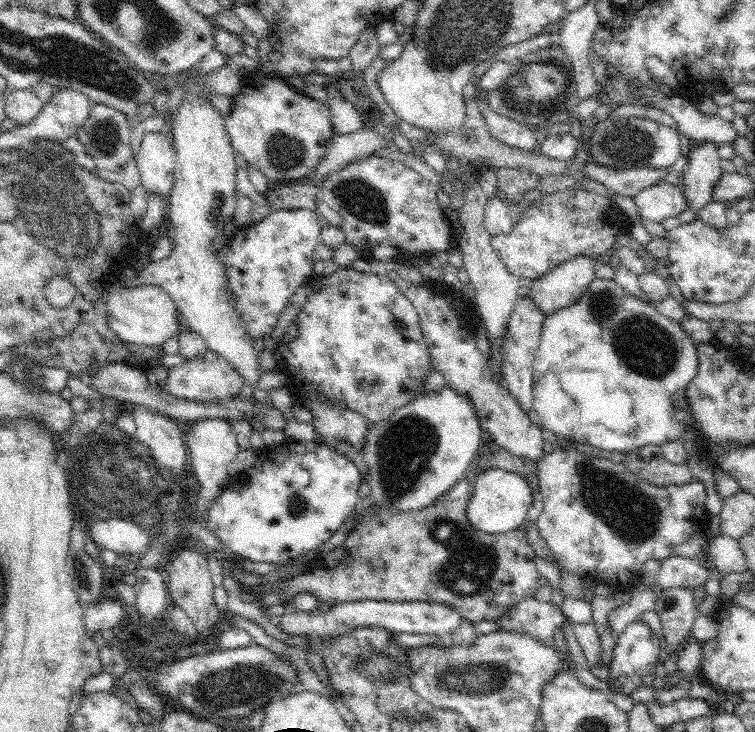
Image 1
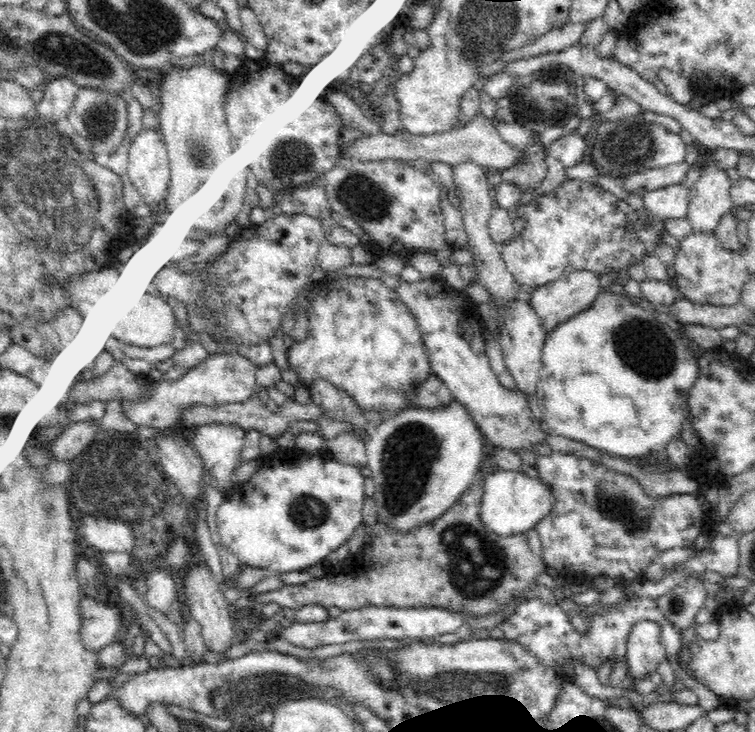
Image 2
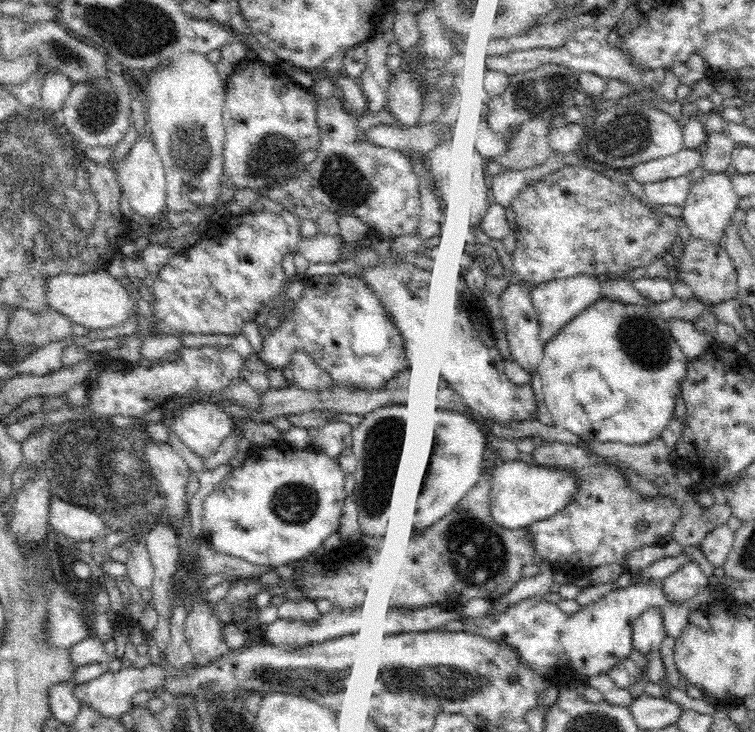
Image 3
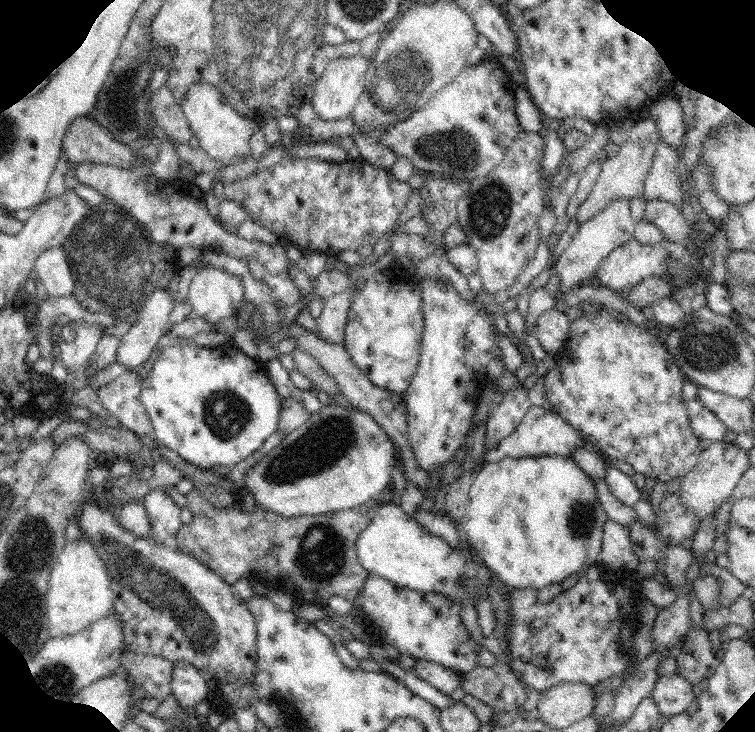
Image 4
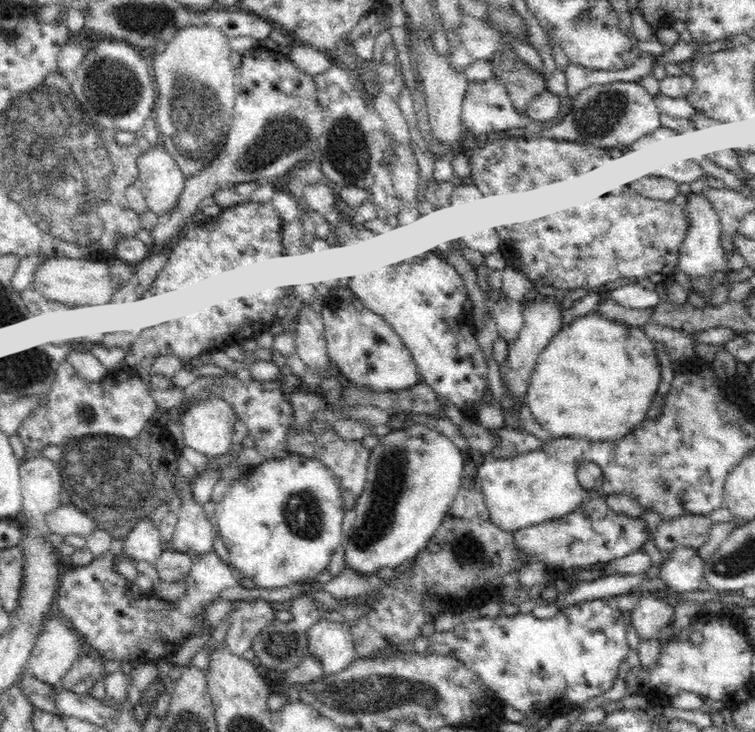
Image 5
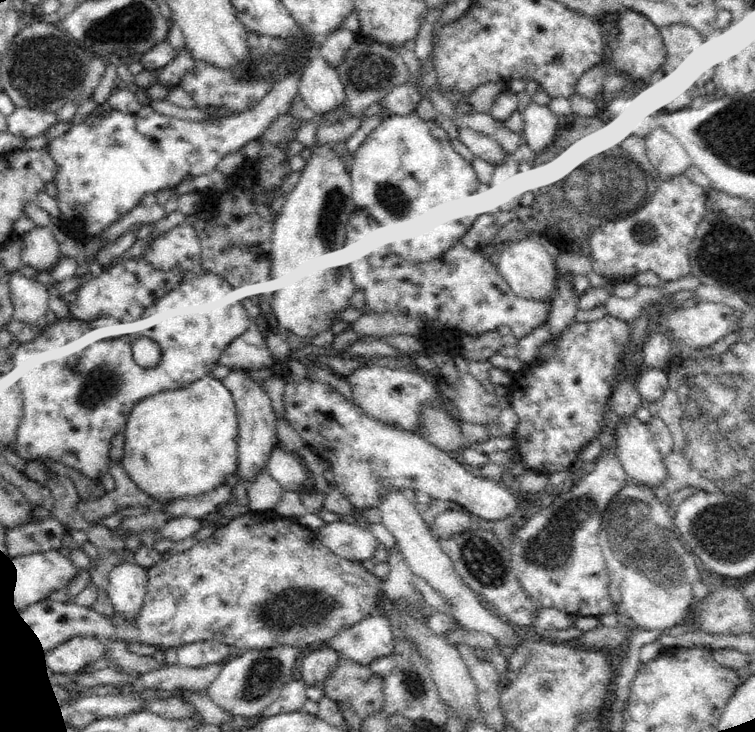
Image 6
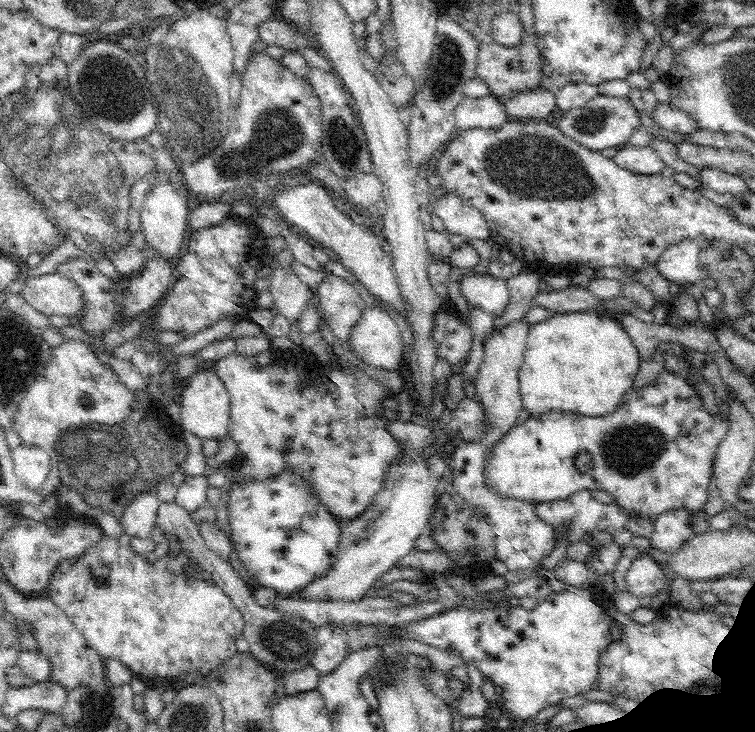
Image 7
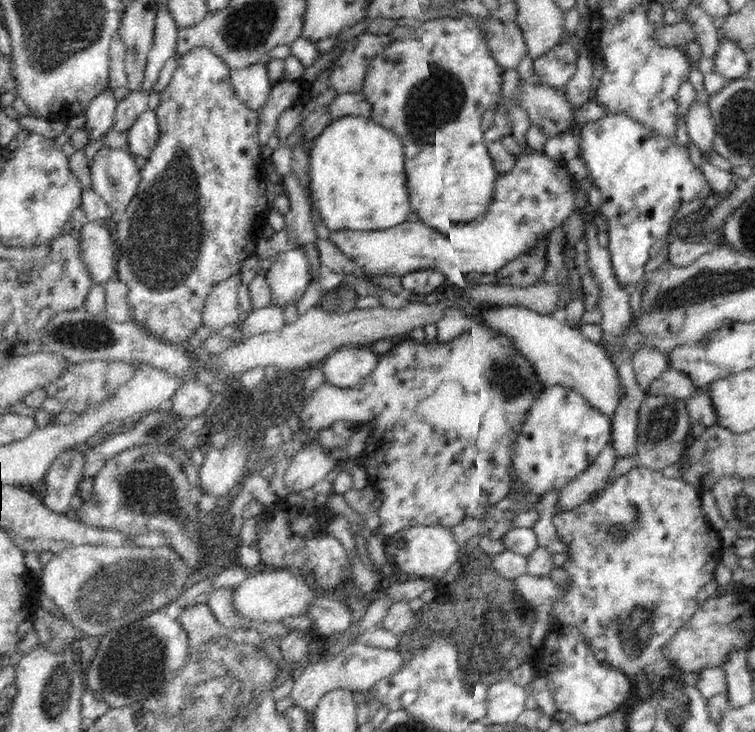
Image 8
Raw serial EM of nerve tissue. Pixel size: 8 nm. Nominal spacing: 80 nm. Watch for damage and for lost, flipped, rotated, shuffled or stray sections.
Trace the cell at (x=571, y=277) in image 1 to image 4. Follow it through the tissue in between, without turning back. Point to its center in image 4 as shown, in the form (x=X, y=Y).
(x=542, y=434)

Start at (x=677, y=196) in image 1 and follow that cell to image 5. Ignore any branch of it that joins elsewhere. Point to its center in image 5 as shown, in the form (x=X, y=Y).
(x=660, y=190)

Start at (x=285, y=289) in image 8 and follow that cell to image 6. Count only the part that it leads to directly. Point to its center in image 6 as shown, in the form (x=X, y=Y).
(x=290, y=474)

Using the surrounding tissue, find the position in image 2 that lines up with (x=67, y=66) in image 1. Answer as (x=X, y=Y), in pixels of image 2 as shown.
(x=61, y=61)

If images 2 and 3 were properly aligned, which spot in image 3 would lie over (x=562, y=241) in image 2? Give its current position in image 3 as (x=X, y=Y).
(x=564, y=237)

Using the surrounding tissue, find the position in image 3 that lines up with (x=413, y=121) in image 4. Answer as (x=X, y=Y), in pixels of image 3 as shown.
(x=224, y=160)

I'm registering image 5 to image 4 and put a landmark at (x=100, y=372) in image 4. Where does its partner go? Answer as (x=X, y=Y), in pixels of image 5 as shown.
(x=181, y=569)

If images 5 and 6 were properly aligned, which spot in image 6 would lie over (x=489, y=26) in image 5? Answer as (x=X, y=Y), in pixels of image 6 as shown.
(x=389, y=713)

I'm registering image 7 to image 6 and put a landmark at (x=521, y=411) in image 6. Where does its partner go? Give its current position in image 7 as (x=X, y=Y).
(x=256, y=283)

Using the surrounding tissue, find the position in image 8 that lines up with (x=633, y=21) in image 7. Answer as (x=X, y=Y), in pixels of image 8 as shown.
(x=11, y=150)

